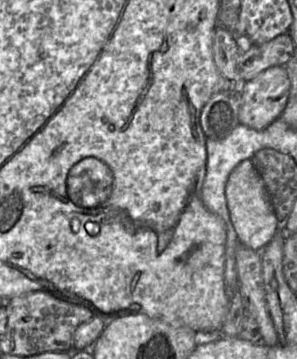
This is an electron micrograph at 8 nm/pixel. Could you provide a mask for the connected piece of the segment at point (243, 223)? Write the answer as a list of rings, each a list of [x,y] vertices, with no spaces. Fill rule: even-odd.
[[[252,159],[241,161],[231,172],[226,183],[226,202],[239,242],[246,247],[261,251],[280,229],[275,211],[264,182],[253,165]]]

